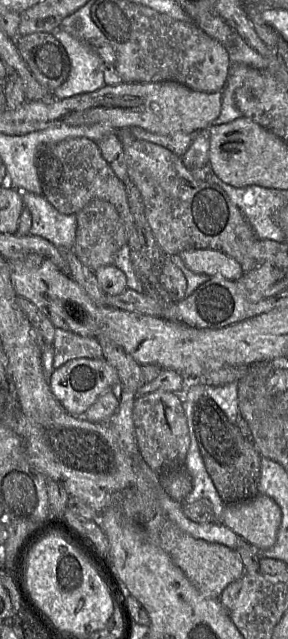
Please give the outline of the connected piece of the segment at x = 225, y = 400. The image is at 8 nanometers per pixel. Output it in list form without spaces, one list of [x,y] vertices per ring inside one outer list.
[[[232,382],[220,386],[207,385],[205,394],[209,396],[224,412],[228,420],[236,424],[241,433],[249,439],[252,439],[251,429],[248,423],[240,416],[238,409],[238,383]]]

